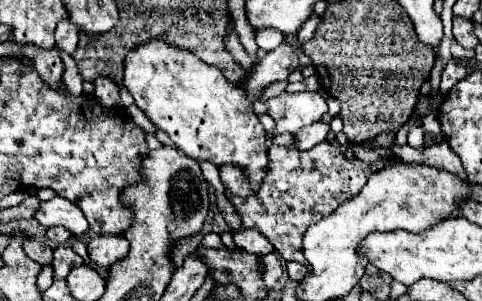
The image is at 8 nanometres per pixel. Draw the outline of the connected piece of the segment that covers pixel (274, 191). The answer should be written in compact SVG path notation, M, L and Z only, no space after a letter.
M327 140L305 152L273 144L269 148L269 170L257 194L249 194L249 190L245 190L245 178L241 178L241 170L233 170L233 166L225 166L225 170L221 170L221 182L225 186L227 200L235 206L243 222L243 228L259 230L283 260L303 264L309 274L311 268L303 254L305 230L313 222L329 216L339 204L357 196L369 174L385 164L389 162L365 166L361 160L347 160L345 154Z

